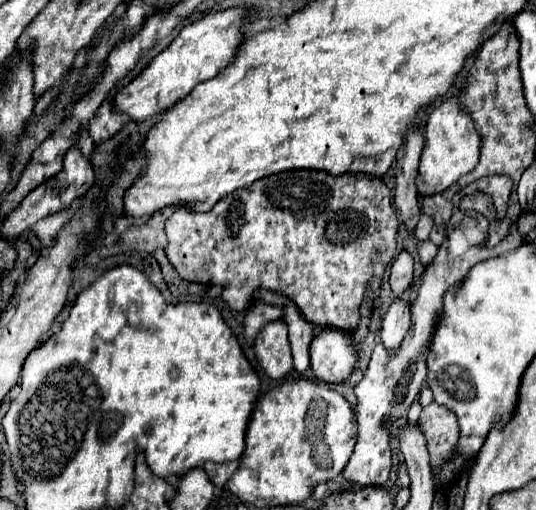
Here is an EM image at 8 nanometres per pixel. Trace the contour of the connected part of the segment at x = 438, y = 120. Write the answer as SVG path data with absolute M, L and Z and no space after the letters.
M450 97L436 105L428 115L424 125L424 149L418 165L416 187L420 197L436 195L454 185L462 175L470 173L480 159L480 135L474 127L472 117L468 119L468 111L464 109L460 97Z

